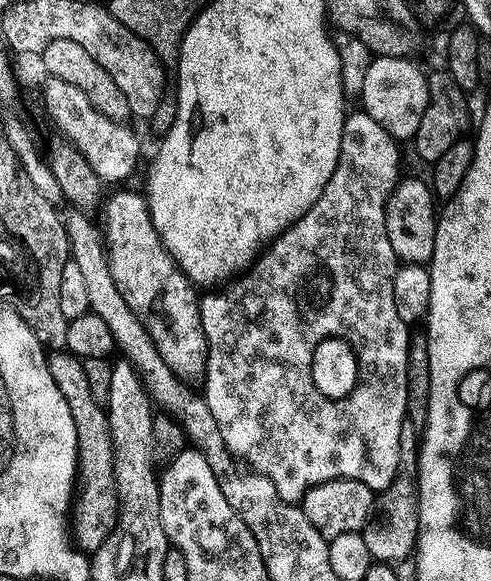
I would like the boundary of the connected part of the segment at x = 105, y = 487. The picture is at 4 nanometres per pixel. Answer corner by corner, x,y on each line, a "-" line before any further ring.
54,352
49,355
52,380
56,380
56,388
60,388
60,396
64,396
68,404
68,412
72,412
72,424
76,424
76,440
78,441
78,473
80,491
76,496
76,514
78,523
73,523
72,538
83,551
93,552
108,540
108,536
118,523
118,493
116,492
116,476
114,475
114,445
110,431
110,415
107,407
96,404
92,396
91,386
84,376
83,359
69,352

